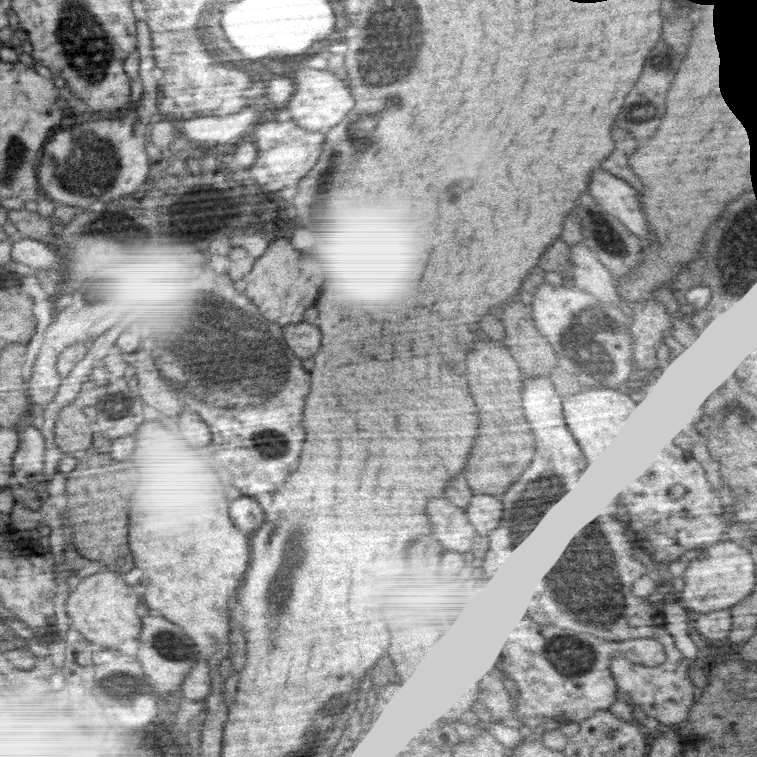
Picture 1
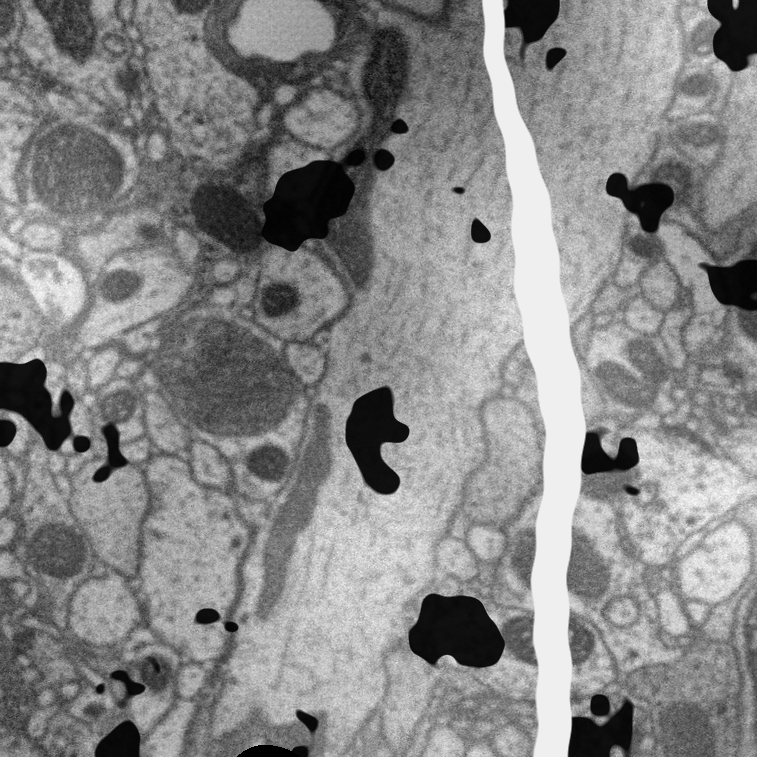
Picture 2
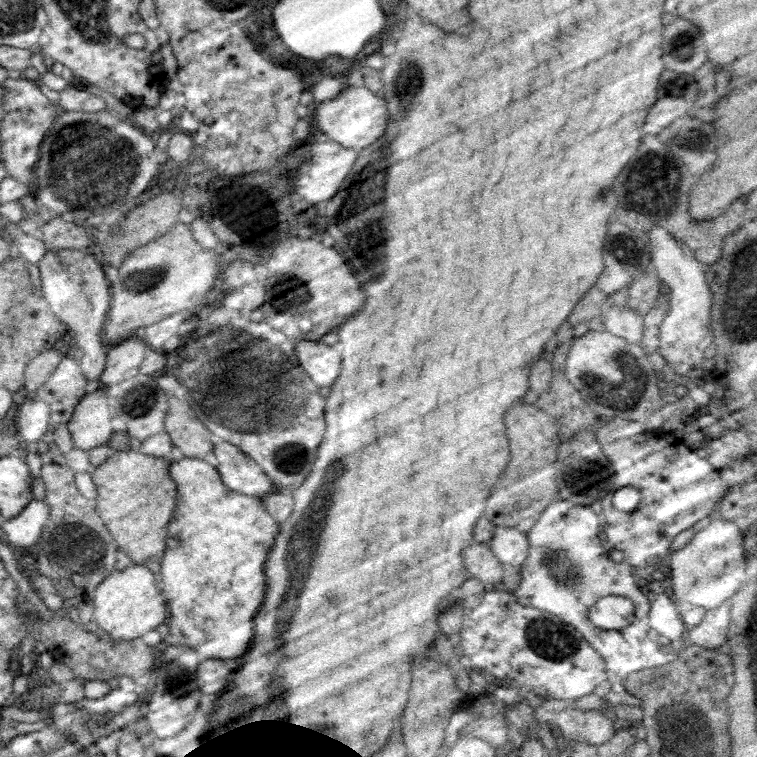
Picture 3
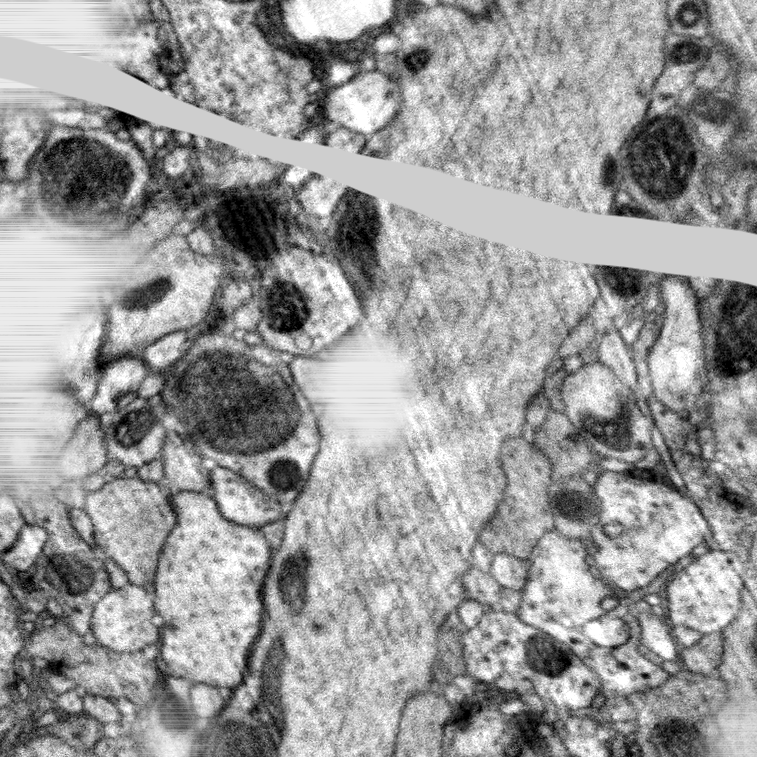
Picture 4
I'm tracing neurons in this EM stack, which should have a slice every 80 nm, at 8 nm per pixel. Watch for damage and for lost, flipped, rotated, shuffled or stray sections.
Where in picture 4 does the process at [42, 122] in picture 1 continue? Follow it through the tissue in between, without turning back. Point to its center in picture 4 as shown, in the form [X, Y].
[23, 133]

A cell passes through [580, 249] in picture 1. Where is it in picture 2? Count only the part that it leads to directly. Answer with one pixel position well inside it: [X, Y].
[639, 314]

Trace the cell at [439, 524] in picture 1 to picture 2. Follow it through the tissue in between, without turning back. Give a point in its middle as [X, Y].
[455, 559]

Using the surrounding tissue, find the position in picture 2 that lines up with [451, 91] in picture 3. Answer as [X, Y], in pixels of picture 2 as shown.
[436, 92]

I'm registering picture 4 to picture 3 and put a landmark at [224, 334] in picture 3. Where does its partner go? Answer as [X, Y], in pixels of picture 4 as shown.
[219, 354]

